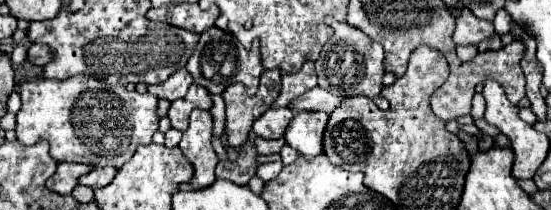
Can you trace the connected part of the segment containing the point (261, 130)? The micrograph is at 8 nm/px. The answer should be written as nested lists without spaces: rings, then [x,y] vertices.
[[[270,108],[266,114],[258,118],[258,122],[254,122],[252,132],[266,140],[278,140],[284,136],[286,126],[290,126],[290,118],[292,118],[290,108]]]

